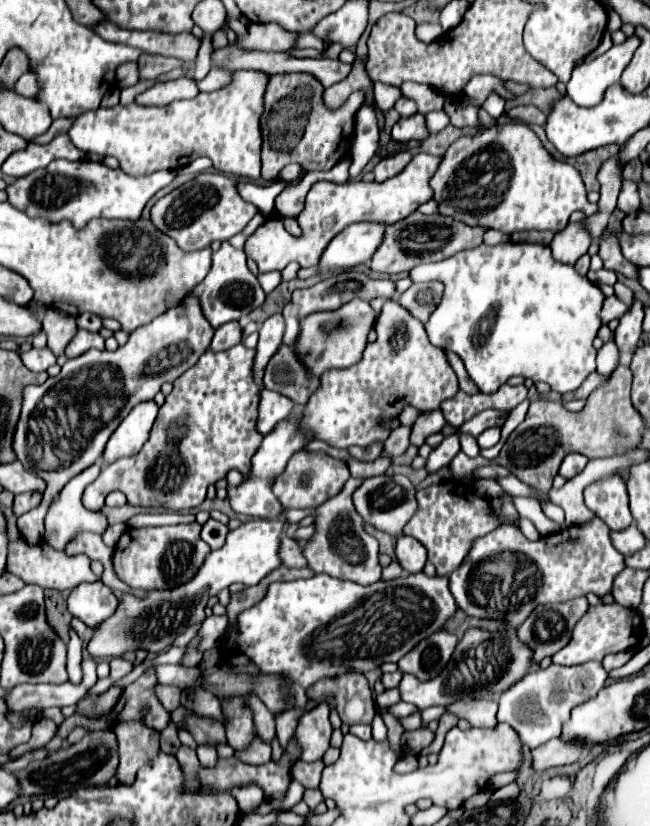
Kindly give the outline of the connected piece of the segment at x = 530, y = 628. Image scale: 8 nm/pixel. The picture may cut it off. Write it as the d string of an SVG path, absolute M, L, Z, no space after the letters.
M585 596L561 604L541 604L533 610L533 616L519 626L519 640L531 644L535 652L533 658L541 662L545 656L553 656L569 644L573 626L587 612L587 606Z

